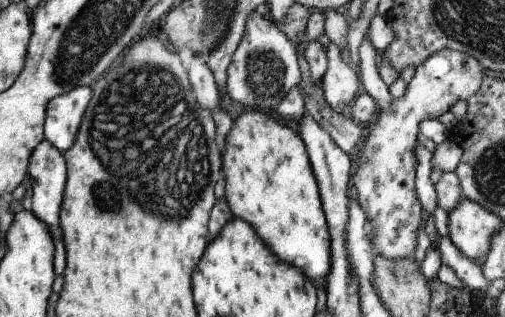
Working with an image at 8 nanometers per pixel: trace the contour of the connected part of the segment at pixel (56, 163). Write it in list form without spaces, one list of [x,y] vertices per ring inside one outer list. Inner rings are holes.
[[[42,139],[32,151],[32,155],[30,155],[27,171],[32,186],[31,212],[42,219],[44,223],[48,223],[50,231],[54,233],[53,238],[56,238],[56,240],[54,241],[54,261],[52,266],[56,275],[62,275],[66,267],[66,246],[64,245],[64,239],[62,239],[62,231],[60,231],[60,211],[62,211],[61,205],[64,199],[64,189],[66,189],[66,173],[68,173],[63,152],[56,149],[50,141]]]

